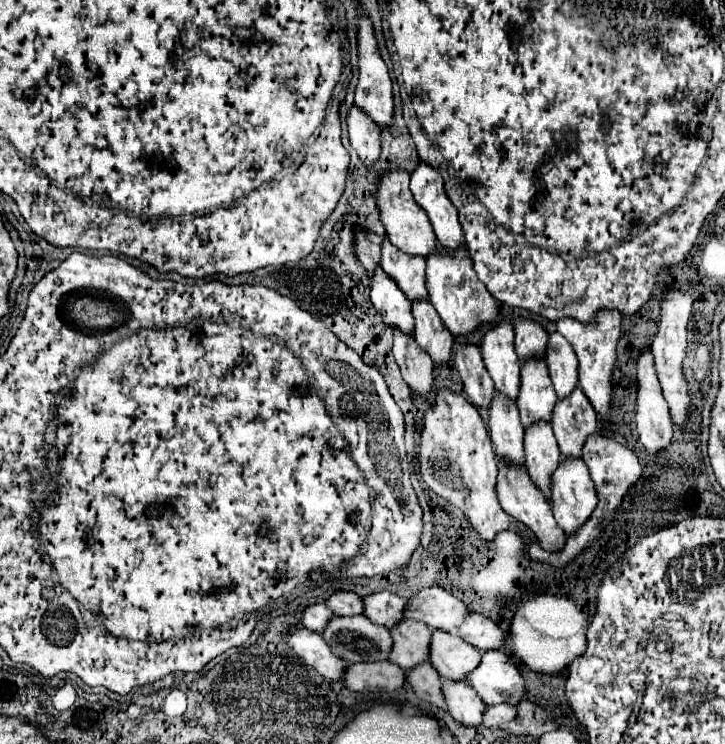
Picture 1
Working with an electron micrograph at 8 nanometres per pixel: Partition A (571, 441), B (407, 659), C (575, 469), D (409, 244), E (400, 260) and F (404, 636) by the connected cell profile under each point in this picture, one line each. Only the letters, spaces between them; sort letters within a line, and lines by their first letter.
A
B F
C
D
E

